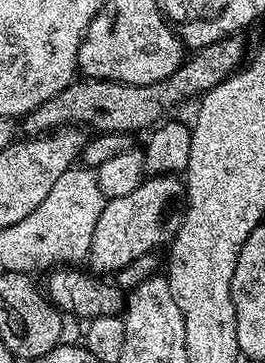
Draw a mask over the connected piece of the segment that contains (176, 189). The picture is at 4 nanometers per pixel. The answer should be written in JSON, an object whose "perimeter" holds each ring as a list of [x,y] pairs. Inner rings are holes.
{"perimeter":[[[171,174],[146,177],[132,193],[127,193],[127,197],[108,200],[103,213],[99,213],[99,222],[95,224],[95,233],[91,237],[88,266],[97,273],[116,273],[134,263],[140,255],[156,252],[156,247],[165,239],[168,219],[170,232],[175,233],[181,228],[186,199],[184,182],[176,174]]]}

